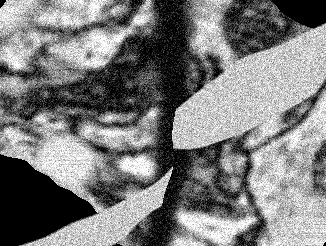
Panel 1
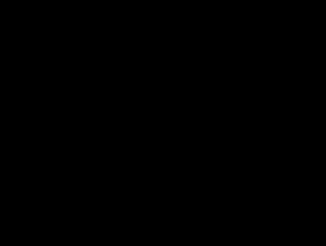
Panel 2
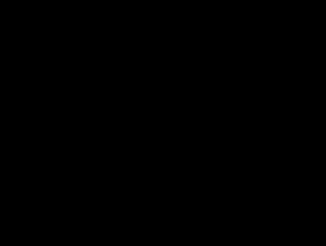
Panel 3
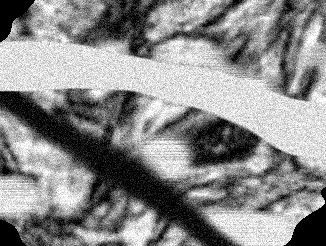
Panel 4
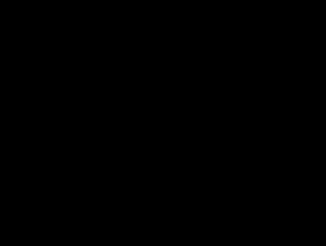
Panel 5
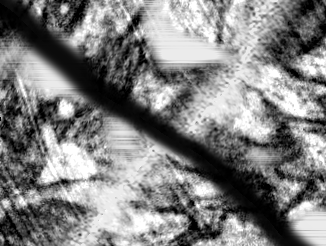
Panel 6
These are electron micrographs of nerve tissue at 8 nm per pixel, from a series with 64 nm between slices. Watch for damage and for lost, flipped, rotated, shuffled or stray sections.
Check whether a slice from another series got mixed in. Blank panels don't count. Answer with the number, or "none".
none

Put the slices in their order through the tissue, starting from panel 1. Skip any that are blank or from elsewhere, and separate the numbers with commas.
1, 6, 4

